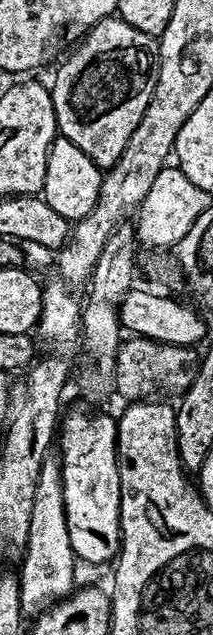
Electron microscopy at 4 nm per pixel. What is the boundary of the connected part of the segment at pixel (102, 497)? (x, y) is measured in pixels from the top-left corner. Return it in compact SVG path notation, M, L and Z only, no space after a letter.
M72 409L58 425L58 452L62 467L62 495L70 547L88 565L115 562L120 551L120 476L116 466L117 418L104 413Z

